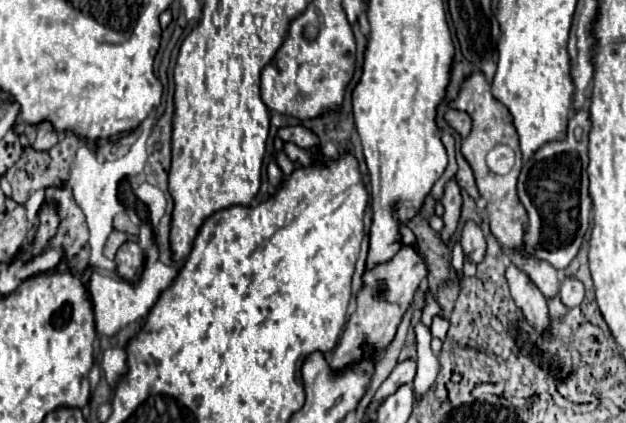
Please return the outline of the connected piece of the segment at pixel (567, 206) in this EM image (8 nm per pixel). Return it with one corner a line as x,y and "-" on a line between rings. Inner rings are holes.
586,110
568,120
566,138
544,144
522,168
518,178
518,196
524,204
530,224
524,234
524,250
540,260
564,270
578,254
588,230
592,202
588,196
588,132
590,118

